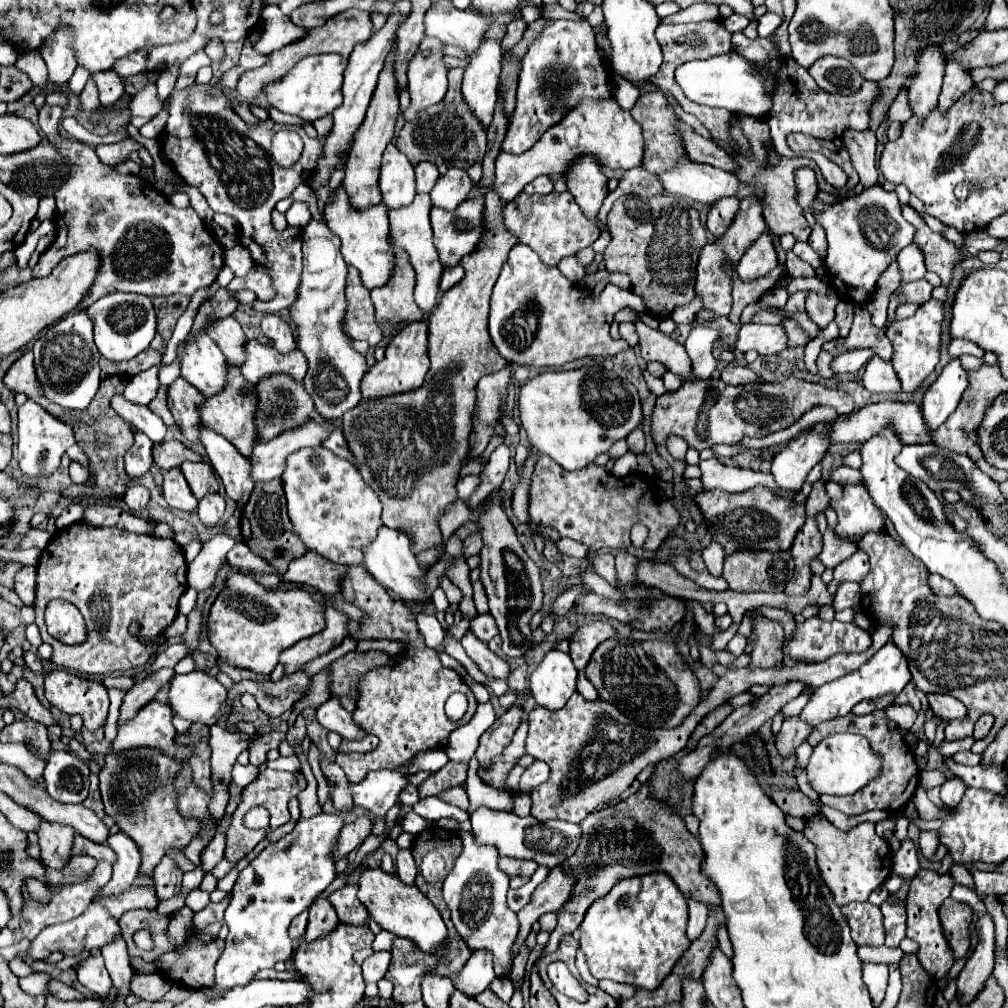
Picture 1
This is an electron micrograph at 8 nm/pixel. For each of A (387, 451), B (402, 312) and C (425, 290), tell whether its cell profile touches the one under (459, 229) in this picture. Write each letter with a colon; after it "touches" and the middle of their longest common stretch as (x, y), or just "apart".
A: touches (482, 231)
B: apart
C: touches (432, 239)

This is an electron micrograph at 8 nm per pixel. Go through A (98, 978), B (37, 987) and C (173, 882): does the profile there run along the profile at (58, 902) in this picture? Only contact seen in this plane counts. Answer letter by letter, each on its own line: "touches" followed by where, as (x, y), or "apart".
A: apart
B: apart
C: apart

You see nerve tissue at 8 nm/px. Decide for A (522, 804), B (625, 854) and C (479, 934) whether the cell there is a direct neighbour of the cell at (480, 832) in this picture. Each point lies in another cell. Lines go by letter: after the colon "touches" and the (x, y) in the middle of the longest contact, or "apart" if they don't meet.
A: touches (520, 814)
B: touches (580, 843)
C: touches (484, 846)

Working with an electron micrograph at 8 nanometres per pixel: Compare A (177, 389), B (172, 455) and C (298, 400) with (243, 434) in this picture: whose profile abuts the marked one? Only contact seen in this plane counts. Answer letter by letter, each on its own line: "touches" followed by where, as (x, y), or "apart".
A: touches (200, 412)
B: apart
C: touches (256, 413)

